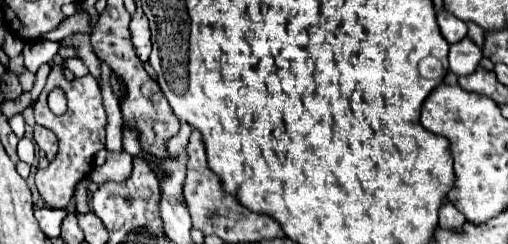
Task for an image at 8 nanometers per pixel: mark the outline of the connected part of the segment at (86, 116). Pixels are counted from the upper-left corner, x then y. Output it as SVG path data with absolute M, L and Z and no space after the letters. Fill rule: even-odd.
M53 65L51 73L47 77L45 89L39 95L39 99L33 105L35 109L35 121L47 129L51 129L57 139L59 139L59 153L57 157L49 163L49 167L39 169L35 173L35 185L37 191L41 195L41 199L53 207L53 209L65 209L73 197L73 189L75 185L87 177L93 169L93 157L99 149L105 147L105 125L107 125L107 113L103 107L103 99L101 99L101 91L99 85L95 81L93 75L85 75L81 79L73 79L69 81L67 77L63 77L63 67L61 65ZM53 87L63 87L65 95L67 95L67 113L65 115L53 115L47 107L47 95Z

